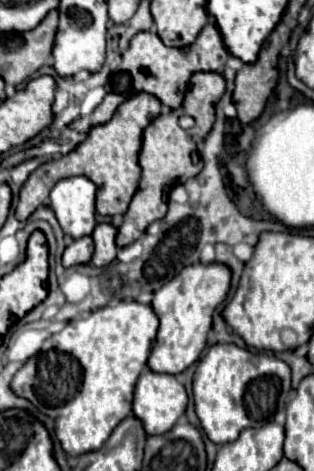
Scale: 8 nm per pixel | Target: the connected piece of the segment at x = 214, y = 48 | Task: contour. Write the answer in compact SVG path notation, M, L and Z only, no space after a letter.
M209 22L199 38L185 48L169 48L161 42L161 38L153 32L139 32L131 38L127 52L123 54L123 62L121 68L127 70L133 76L135 88L139 92L147 92L157 96L165 106L169 108L179 108L183 102L183 96L187 92L187 84L193 72L215 72L221 66L225 66L225 62L229 60L229 52L223 44L221 32L217 28L215 22Z

